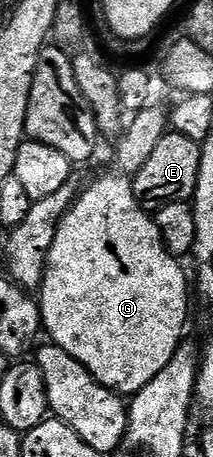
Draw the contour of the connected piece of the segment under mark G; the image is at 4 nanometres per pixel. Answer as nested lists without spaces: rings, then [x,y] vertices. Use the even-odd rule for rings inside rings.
[[[108,173],[105,177],[98,178],[93,185],[85,184],[76,202],[68,208],[67,215],[60,221],[58,231],[54,235],[54,243],[48,252],[48,266],[44,268],[44,282],[41,283],[38,290],[43,332],[52,336],[49,337],[51,344],[62,347],[62,351],[78,359],[78,363],[82,363],[82,367],[90,371],[95,381],[102,383],[108,389],[113,389],[115,393],[135,395],[138,391],[142,391],[142,387],[146,387],[146,383],[150,383],[150,379],[154,379],[154,375],[158,375],[158,371],[162,371],[162,367],[166,367],[166,363],[170,363],[174,351],[185,336],[184,320],[188,317],[188,281],[190,285],[190,277],[189,274],[188,277],[184,274],[184,269],[180,264],[181,262],[167,249],[163,235],[155,220],[150,216],[149,210],[138,203],[132,190],[131,176],[123,177],[120,173]]]

